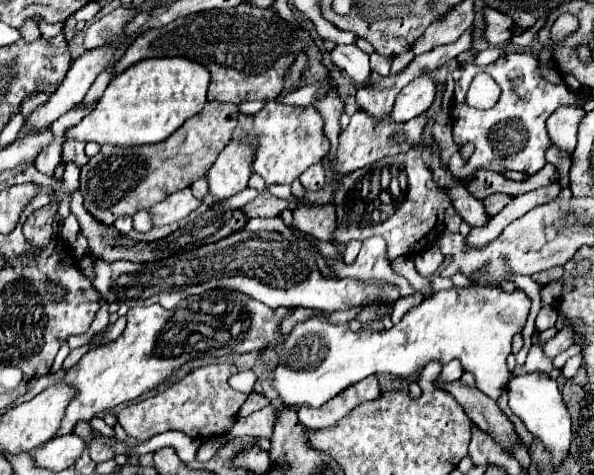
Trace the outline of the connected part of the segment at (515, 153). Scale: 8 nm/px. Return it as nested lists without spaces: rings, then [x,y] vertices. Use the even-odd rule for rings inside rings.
[[[468,50],[458,56],[458,62],[464,64],[464,72],[462,78],[456,82],[454,90],[456,104],[452,112],[454,142],[458,146],[474,144],[474,152],[468,160],[464,160],[460,152],[456,152],[450,158],[450,170],[458,178],[472,178],[476,168],[486,168],[494,172],[518,170],[528,176],[536,174],[546,164],[544,152],[552,144],[546,132],[546,120],[558,106],[576,104],[574,92],[568,90],[566,84],[552,86],[550,82],[546,82],[538,72],[538,58],[532,56],[532,52],[508,52],[488,66],[474,66],[472,64],[474,54],[476,54],[474,50]],[[476,72],[490,74],[502,90],[496,106],[490,110],[476,110],[464,102],[468,86]]]

